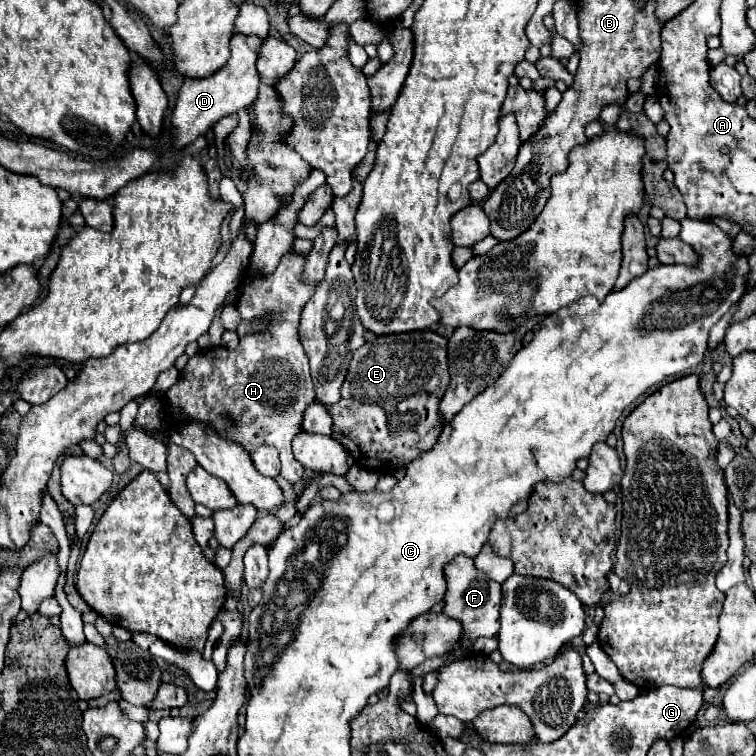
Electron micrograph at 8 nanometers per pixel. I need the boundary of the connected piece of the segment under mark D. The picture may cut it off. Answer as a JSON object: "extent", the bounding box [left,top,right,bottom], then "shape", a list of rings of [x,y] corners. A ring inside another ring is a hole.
{"extent":[170,34,262,150],"shape":[[[234,34],[230,40],[230,58],[218,72],[214,72],[204,80],[190,80],[190,78],[184,80],[170,118],[170,136],[172,136],[170,144],[174,148],[180,150],[190,146],[198,136],[210,132],[218,120],[238,112],[240,108],[250,106],[256,100],[260,82],[256,70],[256,54],[260,50],[260,44],[262,40],[258,36]]]}

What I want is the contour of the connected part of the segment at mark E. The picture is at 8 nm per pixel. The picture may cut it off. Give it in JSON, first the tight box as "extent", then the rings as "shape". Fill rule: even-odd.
{"extent":[328,330,448,472],"shape":[[[436,330],[398,336],[376,336],[354,352],[342,400],[328,406],[334,420],[332,436],[366,468],[392,472],[406,468],[420,452],[430,450],[442,428],[438,404],[448,388],[448,338]]]}

